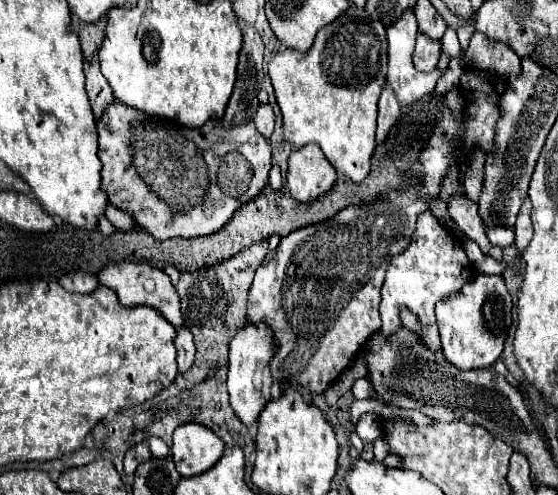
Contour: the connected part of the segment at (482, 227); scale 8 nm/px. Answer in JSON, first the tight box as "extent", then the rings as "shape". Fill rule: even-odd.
{"extent":[448,195,492,255],"shape":[[[466,195],[460,197],[452,197],[450,205],[448,205],[450,217],[458,223],[458,227],[464,231],[464,235],[472,241],[476,241],[482,249],[484,255],[488,255],[492,243],[486,237],[486,223],[480,219],[478,213],[478,205],[472,203]]]}

